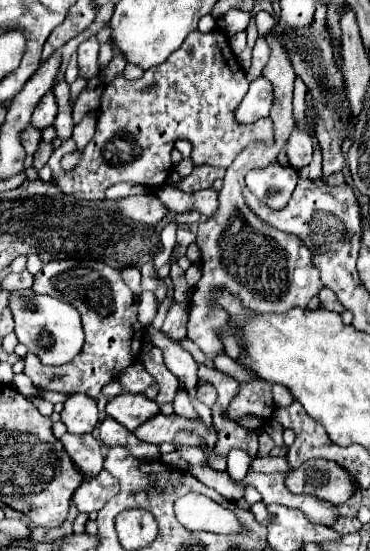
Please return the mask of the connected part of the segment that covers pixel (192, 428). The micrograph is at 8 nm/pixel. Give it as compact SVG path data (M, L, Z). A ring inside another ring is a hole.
M157 413L155 417L151 417L143 425L139 425L135 435L145 443L156 445L167 442L173 443L173 445L201 447L201 439L203 439L205 441L205 445L203 445L205 461L213 453L213 445L217 441L217 431L213 425L205 425L203 419L185 419L175 413L173 415Z

